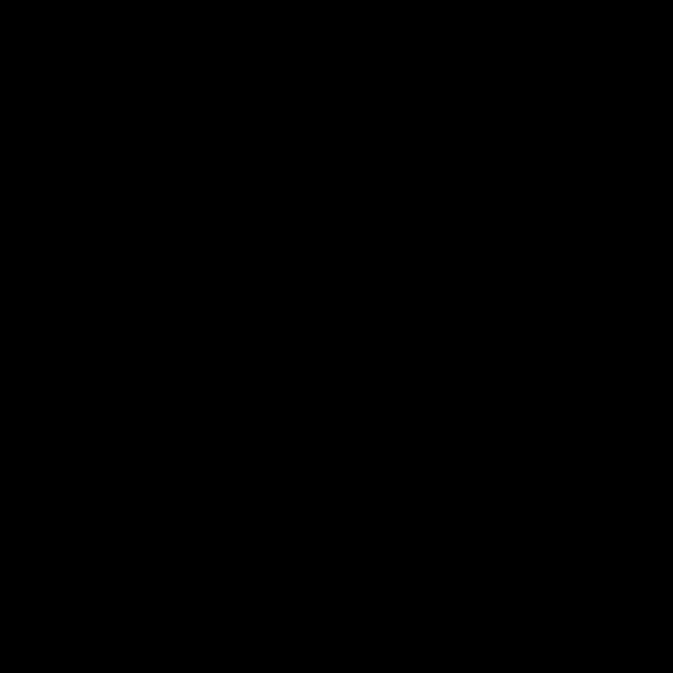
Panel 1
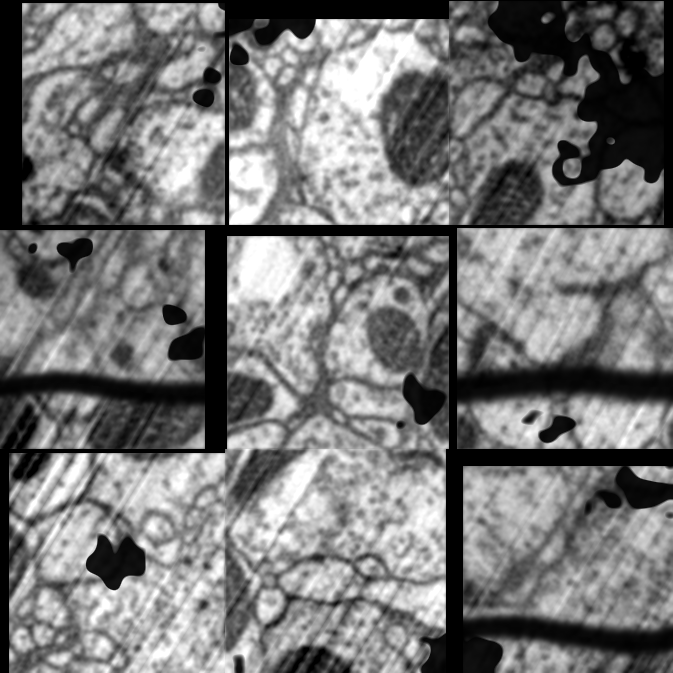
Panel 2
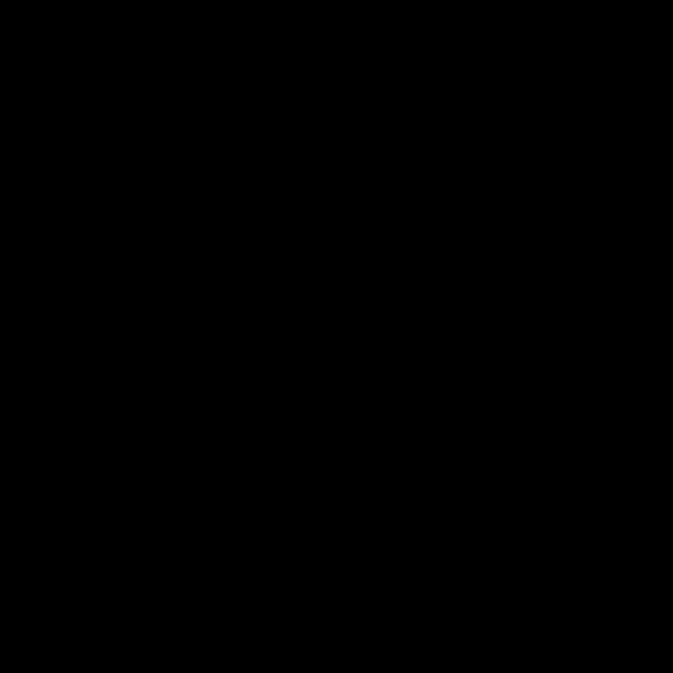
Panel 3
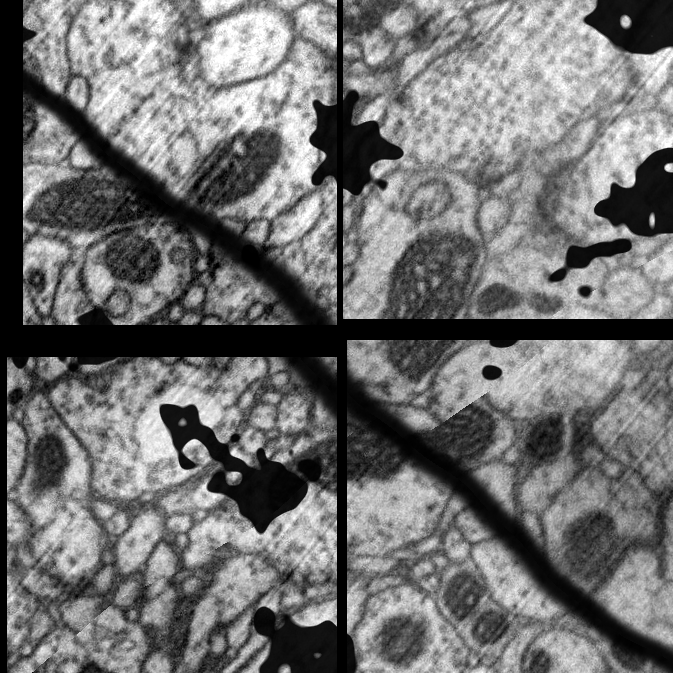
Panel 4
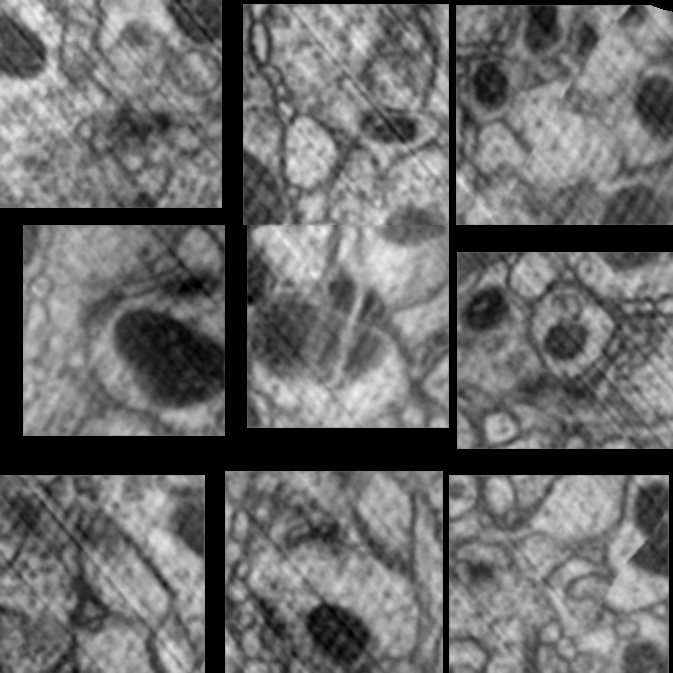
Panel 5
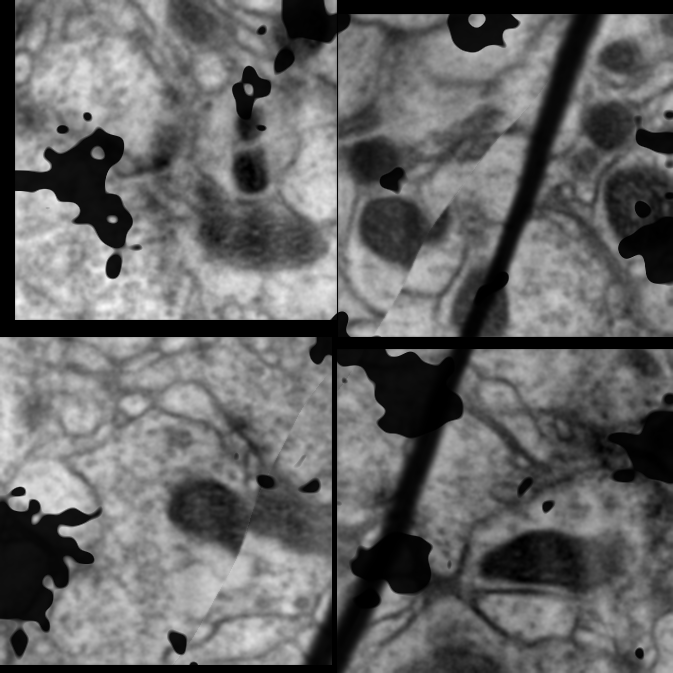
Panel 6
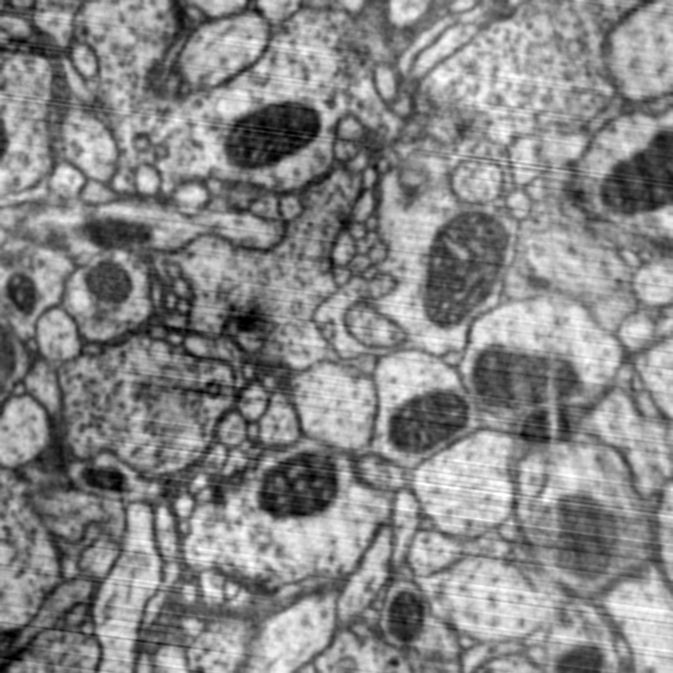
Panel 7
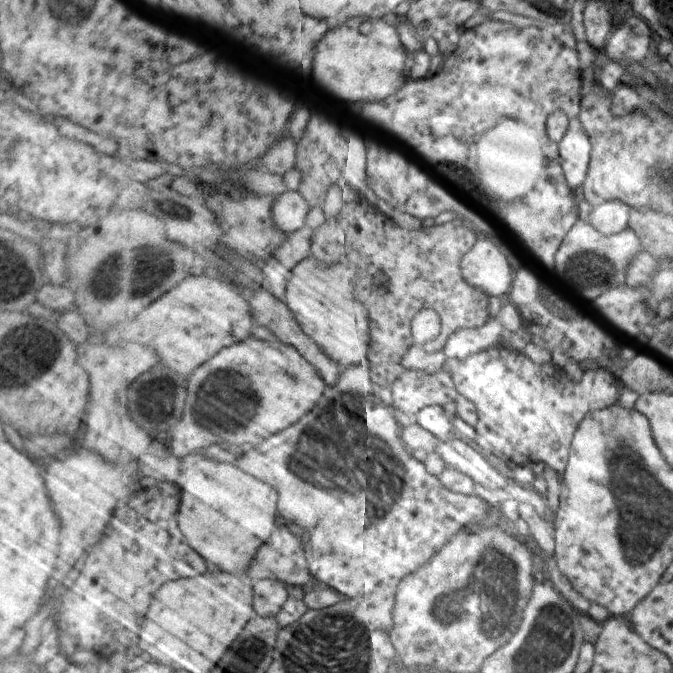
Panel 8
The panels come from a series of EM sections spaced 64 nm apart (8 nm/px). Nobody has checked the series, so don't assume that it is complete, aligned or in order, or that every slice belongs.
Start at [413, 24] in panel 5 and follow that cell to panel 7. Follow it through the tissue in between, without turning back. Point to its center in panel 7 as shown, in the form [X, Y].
[95, 562]

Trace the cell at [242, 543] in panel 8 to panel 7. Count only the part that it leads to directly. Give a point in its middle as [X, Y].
[469, 488]

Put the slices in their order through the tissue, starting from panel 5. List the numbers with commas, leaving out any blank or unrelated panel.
5, 7, 4, 2, 6, 8

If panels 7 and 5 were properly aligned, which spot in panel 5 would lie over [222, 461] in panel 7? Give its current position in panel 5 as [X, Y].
[260, 643]

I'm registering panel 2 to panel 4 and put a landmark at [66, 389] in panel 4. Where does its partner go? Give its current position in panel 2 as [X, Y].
[313, 379]

